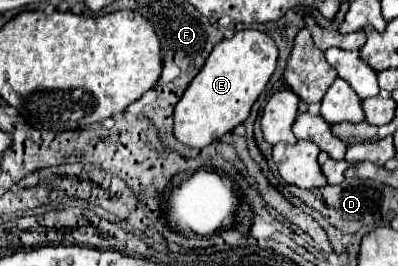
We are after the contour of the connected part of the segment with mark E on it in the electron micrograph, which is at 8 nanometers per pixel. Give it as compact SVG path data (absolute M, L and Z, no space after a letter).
M241 30L229 40L221 40L201 72L191 80L173 112L173 134L189 148L205 148L223 134L239 126L251 112L251 106L267 86L277 64L275 42L259 30Z

